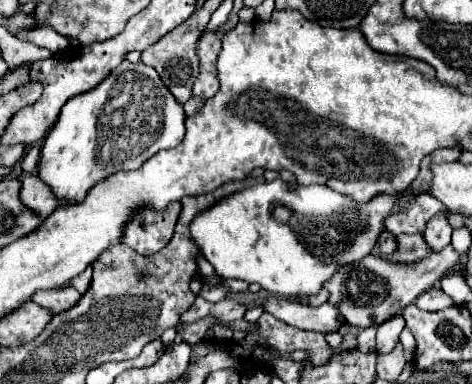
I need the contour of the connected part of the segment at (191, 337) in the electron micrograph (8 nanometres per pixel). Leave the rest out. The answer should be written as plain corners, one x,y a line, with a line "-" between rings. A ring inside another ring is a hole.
204,318
204,320
200,320
200,322
186,324
184,330
182,330
182,338
184,338
184,342
188,342
188,344
196,344
198,340
202,340
202,338
210,332
210,326
212,326
212,324
216,324
216,320
212,320
212,318

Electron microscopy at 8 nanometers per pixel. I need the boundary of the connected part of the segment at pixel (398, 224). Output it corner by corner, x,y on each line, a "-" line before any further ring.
422,194
422,196
412,198
402,212
396,212
396,214
388,216
384,226
394,236
400,234
400,232
408,232
408,234
422,232
426,222
438,212
448,212
448,210
434,196

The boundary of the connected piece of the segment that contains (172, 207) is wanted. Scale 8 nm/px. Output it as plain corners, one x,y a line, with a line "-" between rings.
170,202
162,212
154,210
152,206
138,208
132,214
132,220
124,226
122,244
130,246
138,254
160,252
174,234
180,210
180,202

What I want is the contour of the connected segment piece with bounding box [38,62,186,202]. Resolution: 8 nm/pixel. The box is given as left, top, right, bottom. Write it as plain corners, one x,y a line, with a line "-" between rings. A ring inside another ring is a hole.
138,62
138,68
114,68
96,88
78,94
70,98
68,104
64,104
58,122
44,140
38,176
50,184
52,192
60,200
68,198
68,202
80,202
94,184
108,178
110,174
120,170
136,170
158,150
178,146
186,132
184,120
186,116
182,104
174,100
152,68
142,62

